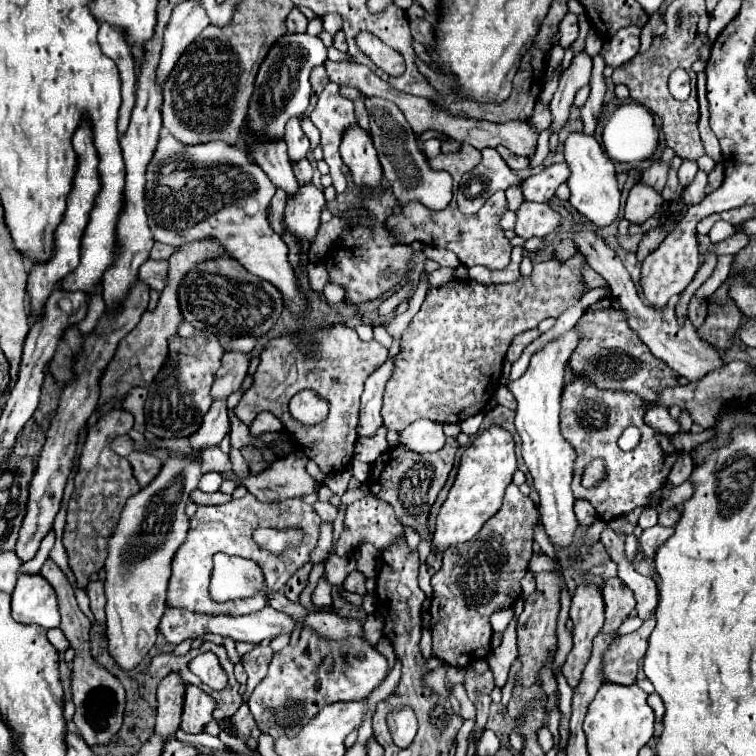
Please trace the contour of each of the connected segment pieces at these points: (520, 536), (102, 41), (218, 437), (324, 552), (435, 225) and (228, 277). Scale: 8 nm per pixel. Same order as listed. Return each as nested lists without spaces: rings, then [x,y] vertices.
[[[515,484],[507,486],[501,510],[489,518],[471,542],[445,550],[441,570],[431,578],[431,634],[433,654],[441,662],[465,668],[477,660],[485,660],[491,652],[489,616],[503,606],[511,606],[521,596],[521,578],[531,558],[533,528],[539,520],[535,502],[521,494]]]
[[[101,22],[99,26],[99,46],[105,56],[109,56],[119,72],[123,82],[123,104],[119,110],[119,134],[123,134],[129,126],[131,110],[135,104],[135,80],[137,80],[137,68],[133,62],[133,52],[129,48],[127,38],[123,36],[123,30],[117,30],[117,26],[111,26],[107,22]]]
[[[219,398],[211,404],[207,416],[203,418],[201,428],[193,436],[189,436],[189,442],[191,442],[191,446],[195,446],[195,450],[199,450],[203,446],[219,444],[227,432],[229,432],[227,400]]]
[[[321,522],[319,540],[317,540],[317,546],[313,548],[313,552],[309,554],[309,562],[313,566],[327,562],[327,558],[331,554],[331,548],[333,548],[333,524],[331,522]]]
[[[495,192],[485,202],[485,210],[479,210],[477,214],[471,214],[471,216],[465,216],[457,210],[456,197],[453,195],[451,204],[441,212],[427,210],[419,202],[407,202],[403,206],[401,216],[389,218],[389,222],[391,222],[389,226],[391,226],[391,232],[399,238],[399,242],[413,244],[415,240],[419,240],[427,246],[439,246],[439,248],[453,250],[459,256],[461,264],[467,268],[471,268],[475,264],[483,264],[489,270],[503,270],[503,268],[507,268],[507,264],[511,260],[509,240],[503,236],[503,230],[499,226],[499,218],[505,210],[507,210],[505,192]]]
[[[219,256],[219,258],[211,258],[211,262],[207,260],[207,262],[193,266],[185,274],[185,278],[181,280],[181,286],[179,286],[179,308],[181,308],[183,318],[187,322],[191,322],[195,326],[195,330],[209,332],[209,334],[223,338],[225,342],[231,342],[231,340],[241,338],[241,336],[267,334],[283,312],[283,296],[271,282],[265,282],[263,278],[249,274],[231,256]]]

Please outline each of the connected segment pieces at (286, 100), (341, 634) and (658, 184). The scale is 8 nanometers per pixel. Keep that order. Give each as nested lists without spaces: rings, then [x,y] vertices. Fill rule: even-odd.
[[[285,34],[281,40],[269,50],[267,58],[263,60],[257,80],[255,80],[255,92],[249,102],[247,112],[247,128],[253,134],[267,136],[267,138],[283,138],[285,122],[291,116],[301,116],[305,108],[309,106],[309,72],[313,66],[323,64],[327,60],[327,48],[323,42],[319,42],[317,36],[291,36]]]
[[[315,612],[309,614],[303,622],[303,626],[311,626],[313,630],[319,630],[323,638],[347,638],[351,634],[363,638],[363,628],[357,620],[347,620],[341,618],[337,612]]]
[[[653,162],[653,166],[651,168],[647,168],[643,174],[641,174],[641,184],[649,184],[649,186],[653,186],[657,192],[661,192],[663,190],[663,186],[665,186],[665,180],[667,180],[667,170],[669,168],[665,168],[665,164],[663,162]]]

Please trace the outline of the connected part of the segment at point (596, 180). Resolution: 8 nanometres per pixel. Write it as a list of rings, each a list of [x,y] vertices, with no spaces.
[[[573,132],[565,142],[565,162],[571,166],[571,178],[567,180],[571,188],[571,206],[599,228],[613,224],[619,214],[621,192],[617,188],[615,166],[599,142],[593,136],[585,136],[583,132]]]

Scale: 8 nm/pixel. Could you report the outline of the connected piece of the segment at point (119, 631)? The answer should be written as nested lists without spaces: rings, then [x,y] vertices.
[[[169,458],[155,482],[131,496],[107,544],[105,596],[109,654],[123,670],[133,670],[151,650],[165,612],[171,560],[189,532],[185,506],[201,478],[199,458]]]

